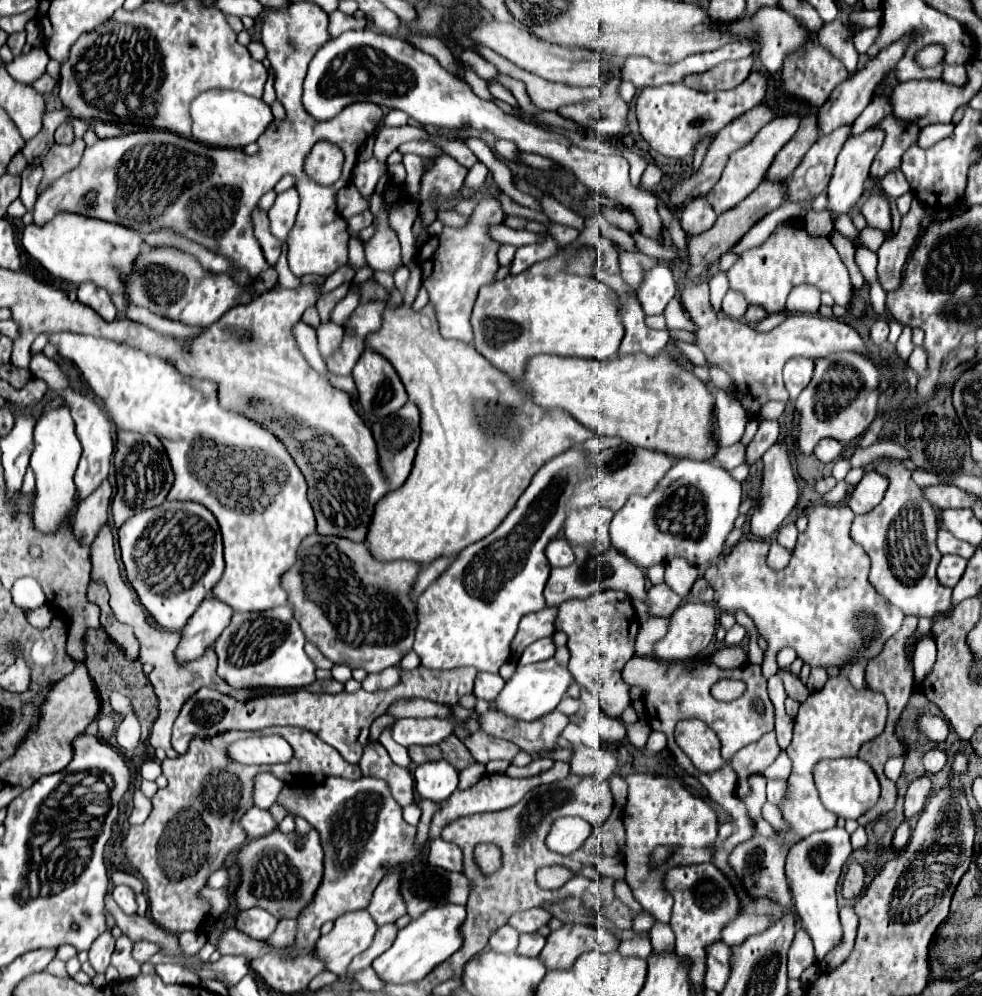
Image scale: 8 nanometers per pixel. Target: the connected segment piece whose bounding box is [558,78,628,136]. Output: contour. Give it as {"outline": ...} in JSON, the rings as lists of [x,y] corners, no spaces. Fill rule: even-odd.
{"outline":[[[620,78],[610,80],[610,84],[602,88],[602,94],[598,98],[562,106],[558,114],[564,118],[572,118],[574,122],[590,126],[608,136],[622,134],[626,126],[628,104],[620,98],[620,82],[622,82]]]}

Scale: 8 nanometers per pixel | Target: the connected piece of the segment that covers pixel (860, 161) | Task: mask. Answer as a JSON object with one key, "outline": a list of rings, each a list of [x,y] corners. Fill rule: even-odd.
{"outline":[[[868,128],[862,134],[848,138],[842,152],[838,154],[838,162],[836,162],[834,174],[832,174],[828,190],[826,190],[828,192],[828,210],[840,212],[840,214],[850,214],[852,212],[852,206],[856,204],[856,198],[860,198],[862,192],[864,192],[864,182],[868,178],[870,164],[872,164],[876,152],[880,150],[882,142],[884,142],[884,130],[882,128]]]}

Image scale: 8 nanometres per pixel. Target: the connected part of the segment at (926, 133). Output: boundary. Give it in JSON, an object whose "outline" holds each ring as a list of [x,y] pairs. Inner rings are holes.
{"outline":[[[932,124],[932,126],[926,126],[922,132],[920,132],[920,138],[918,138],[918,144],[920,146],[932,146],[934,142],[938,142],[940,138],[946,138],[954,132],[954,124]]]}

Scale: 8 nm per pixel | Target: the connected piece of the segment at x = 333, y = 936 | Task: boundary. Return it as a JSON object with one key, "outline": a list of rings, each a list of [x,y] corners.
{"outline":[[[366,910],[346,912],[336,918],[330,934],[318,938],[314,956],[324,962],[326,970],[340,976],[344,974],[344,966],[372,944],[374,934],[376,922],[372,922],[372,916]]]}

